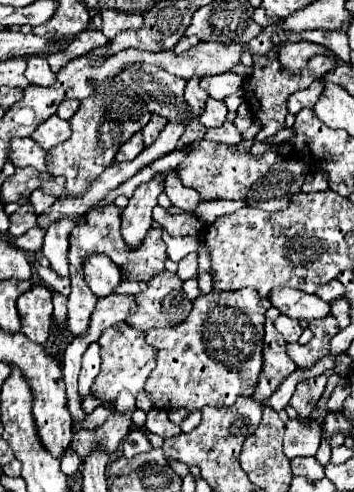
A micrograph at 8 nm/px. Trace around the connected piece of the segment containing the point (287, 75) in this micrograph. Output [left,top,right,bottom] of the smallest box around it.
[245,52,335,142]

